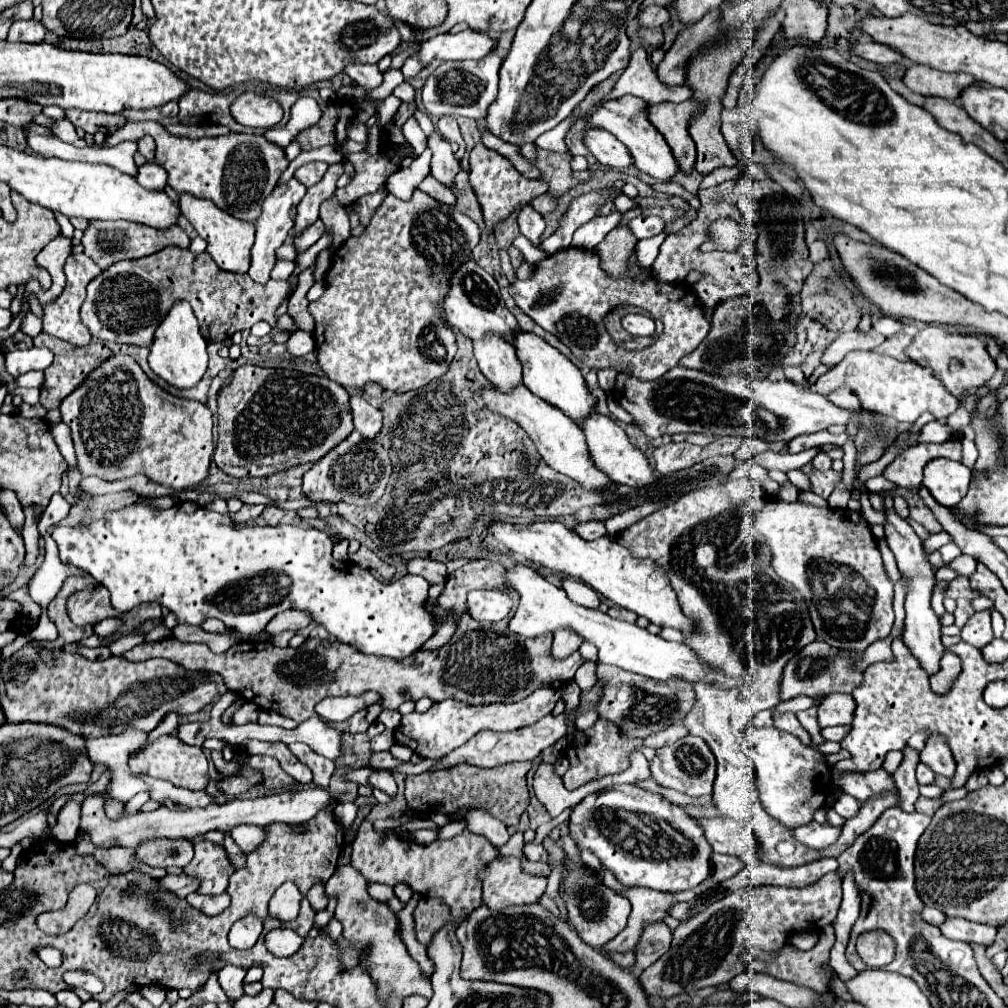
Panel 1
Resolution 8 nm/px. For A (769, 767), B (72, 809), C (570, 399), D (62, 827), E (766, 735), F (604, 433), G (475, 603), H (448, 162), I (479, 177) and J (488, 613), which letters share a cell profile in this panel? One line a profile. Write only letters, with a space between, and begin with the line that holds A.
A E
B D
C
F
G J
H
I

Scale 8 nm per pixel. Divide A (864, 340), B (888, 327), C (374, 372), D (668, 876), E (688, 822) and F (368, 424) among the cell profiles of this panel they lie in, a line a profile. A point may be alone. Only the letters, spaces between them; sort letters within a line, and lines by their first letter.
A
B
C
D E
F

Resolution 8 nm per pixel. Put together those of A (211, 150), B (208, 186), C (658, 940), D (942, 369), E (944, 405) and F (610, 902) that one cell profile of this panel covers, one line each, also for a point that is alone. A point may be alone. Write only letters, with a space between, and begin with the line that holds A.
A B
C
D
E
F

